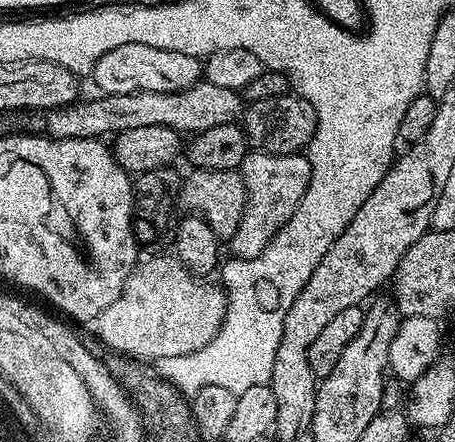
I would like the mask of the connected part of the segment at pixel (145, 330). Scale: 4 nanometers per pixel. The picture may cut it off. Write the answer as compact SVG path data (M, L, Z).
M175 256L152 257L149 261L141 260L128 276L124 284L124 294L94 322L94 332L109 350L127 353L129 357L143 359L149 363L160 363L163 357L183 359L191 357L194 351L206 347L220 329L228 310L228 294L219 284L211 285L208 279L189 271Z

